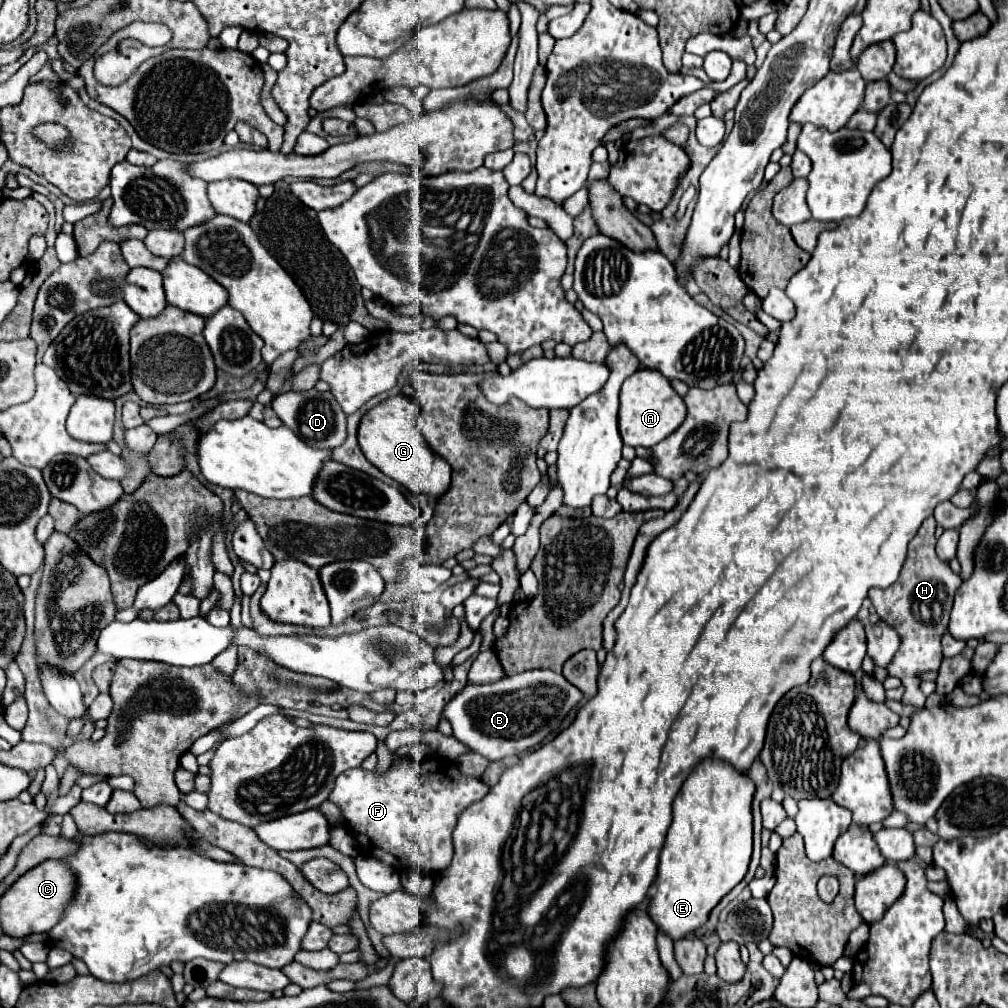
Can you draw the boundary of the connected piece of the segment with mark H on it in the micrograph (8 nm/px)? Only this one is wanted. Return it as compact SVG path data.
M928 517L908 545L906 563L902 567L898 581L888 589L870 589L868 593L878 617L888 625L892 625L902 639L898 653L888 665L888 673L902 681L904 685L902 703L912 709L922 709L926 701L926 695L920 691L920 675L926 671L936 671L940 667L942 661L940 637L948 629L950 605L954 593L962 583L962 579L950 569L950 565L936 555L934 529L936 521L934 517Z

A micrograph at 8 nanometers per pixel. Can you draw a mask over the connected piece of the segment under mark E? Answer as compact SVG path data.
M710 759L702 761L678 791L674 799L674 819L660 851L658 873L654 879L656 891L646 909L658 931L668 935L672 941L686 939L686 935L698 931L708 921L710 911L720 903L720 899L744 879L752 855L752 797L754 783L746 773L738 773L736 769L730 769L730 765Z

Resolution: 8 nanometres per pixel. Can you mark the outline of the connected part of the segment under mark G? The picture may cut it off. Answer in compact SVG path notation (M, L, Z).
M394 395L370 409L360 421L358 443L372 465L410 491L432 497L446 493L446 485L450 485L450 465L446 465L446 461L438 457L422 437L422 429L418 427L418 403L410 397Z

